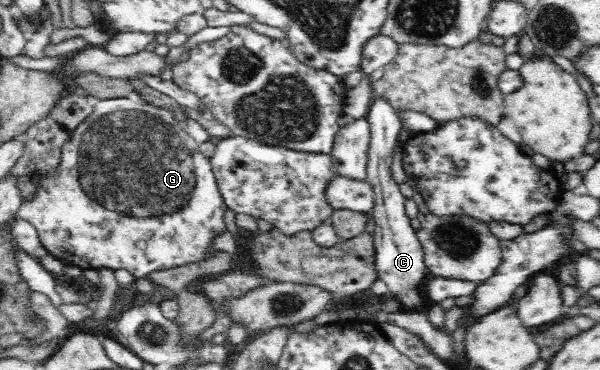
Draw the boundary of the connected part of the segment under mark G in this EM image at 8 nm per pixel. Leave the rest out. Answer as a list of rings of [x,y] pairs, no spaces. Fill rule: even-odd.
[[[137,97],[94,100],[92,113],[69,135],[68,141],[62,149],[61,163],[56,174],[40,181],[40,189],[36,189],[34,199],[22,202],[16,217],[29,221],[37,229],[40,241],[50,254],[62,261],[65,266],[75,265],[82,270],[126,269],[135,278],[142,279],[147,278],[154,271],[166,271],[173,267],[182,267],[182,265],[210,259],[215,253],[212,251],[214,241],[222,233],[228,231],[228,225],[224,219],[228,204],[224,202],[210,160],[202,154],[199,144],[185,132],[182,124],[183,121],[175,118],[174,111],[154,106]]]

